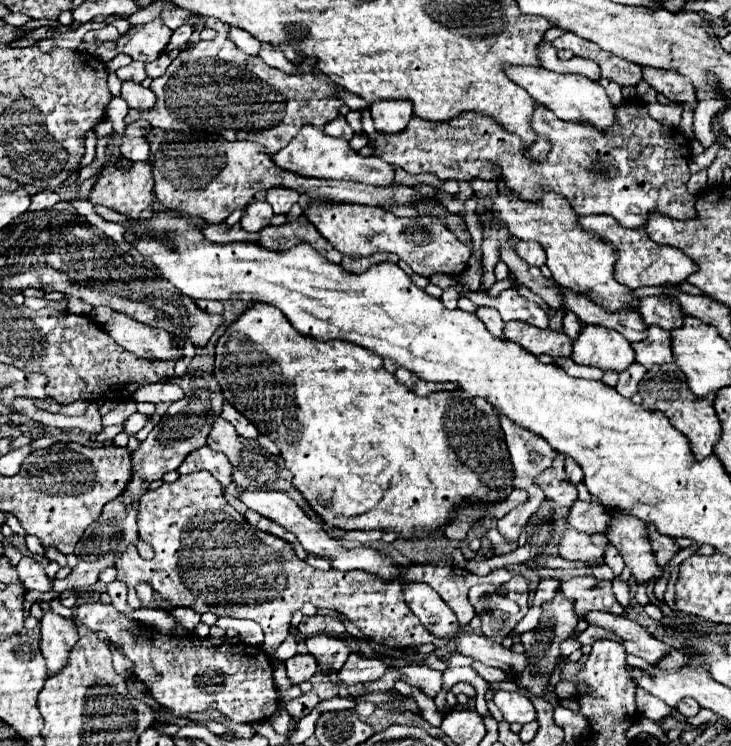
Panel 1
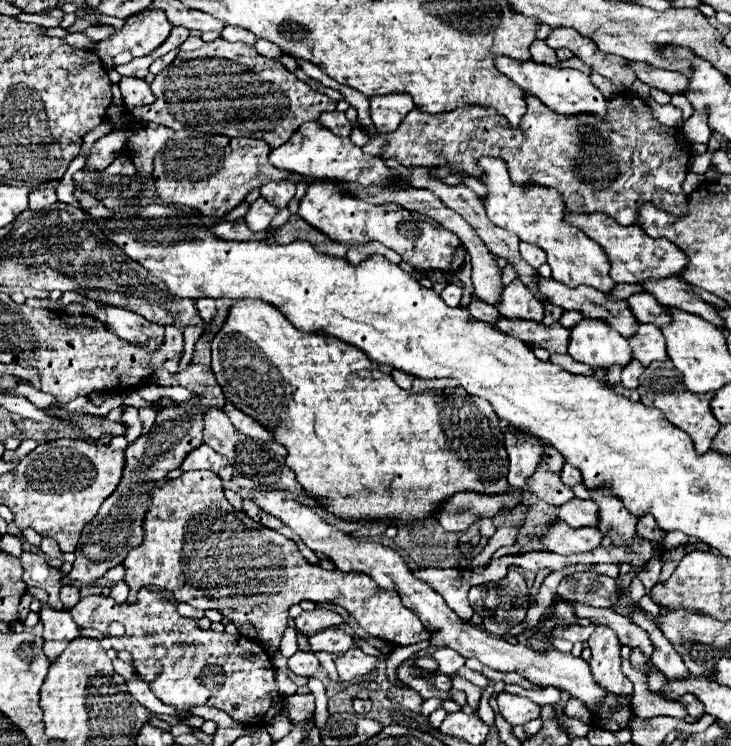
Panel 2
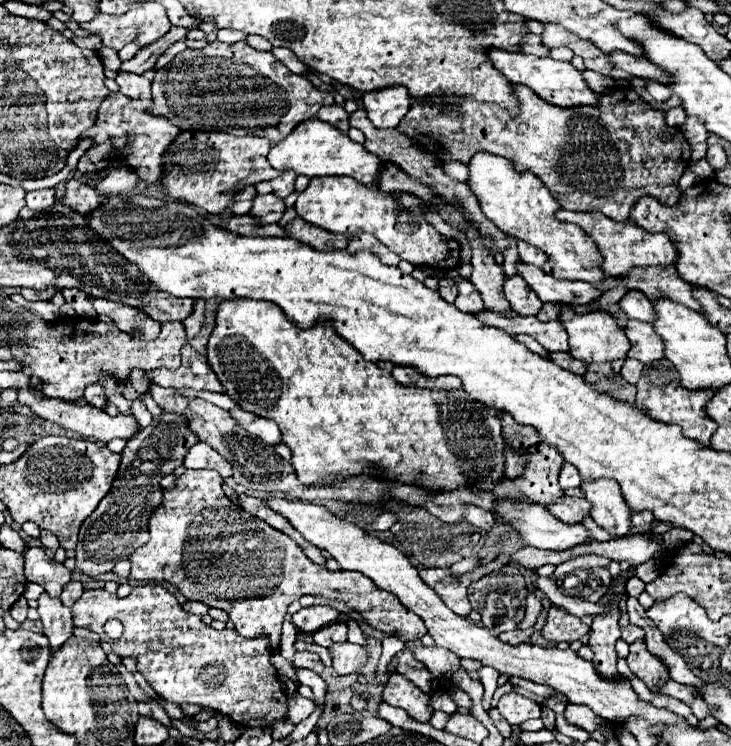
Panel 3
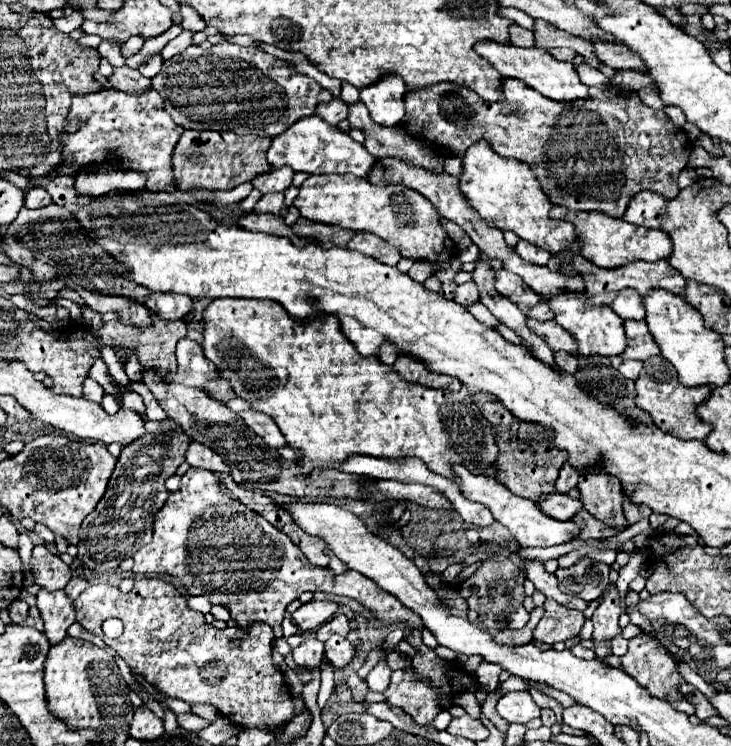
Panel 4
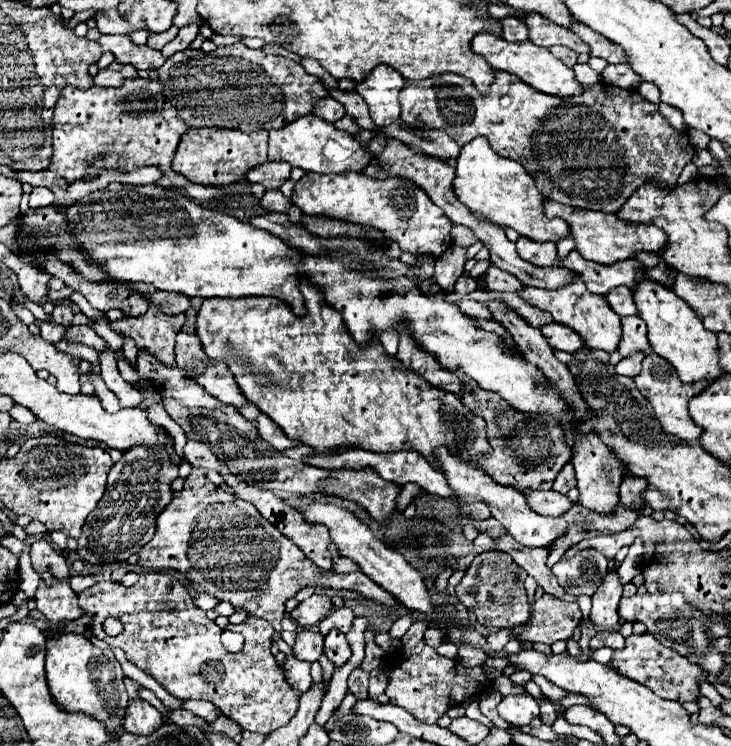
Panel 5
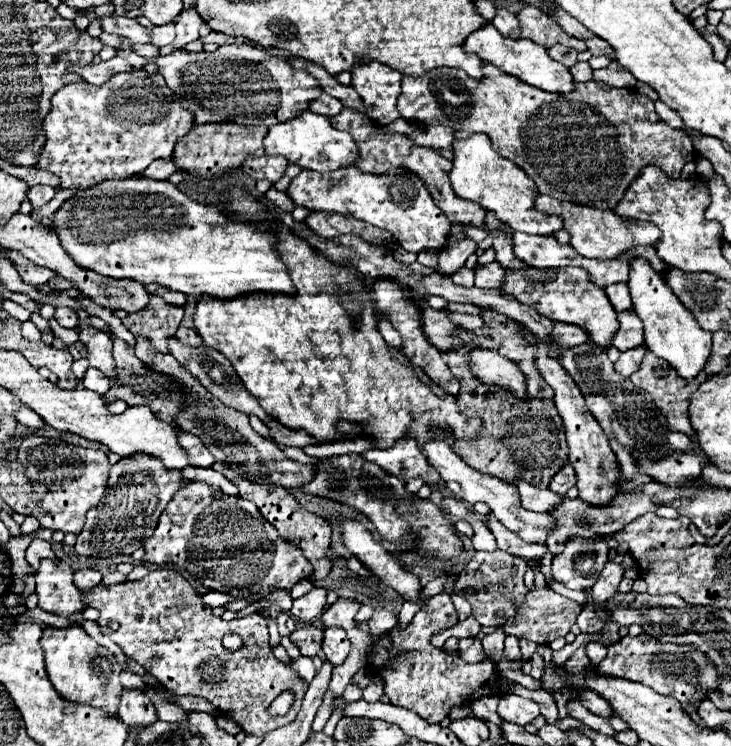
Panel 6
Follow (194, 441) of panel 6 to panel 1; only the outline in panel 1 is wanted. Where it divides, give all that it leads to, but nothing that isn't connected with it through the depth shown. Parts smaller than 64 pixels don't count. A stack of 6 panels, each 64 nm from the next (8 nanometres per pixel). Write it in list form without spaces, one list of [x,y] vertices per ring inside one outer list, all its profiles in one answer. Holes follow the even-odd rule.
[[[202,446],[196,452],[190,452],[182,462],[182,466],[178,468],[178,474],[192,474],[198,470],[210,472],[224,488],[232,482],[232,464],[224,454],[214,452],[208,446]]]

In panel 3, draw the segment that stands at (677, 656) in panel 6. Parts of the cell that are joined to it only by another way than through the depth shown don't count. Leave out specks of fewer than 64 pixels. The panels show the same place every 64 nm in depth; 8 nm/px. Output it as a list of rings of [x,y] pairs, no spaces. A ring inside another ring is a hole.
[[[634,642],[630,644],[630,654],[628,654],[628,666],[630,670],[646,682],[646,686],[658,694],[658,684],[660,682],[666,682],[668,680],[668,670],[664,668],[664,664],[652,656],[646,648],[644,642]]]

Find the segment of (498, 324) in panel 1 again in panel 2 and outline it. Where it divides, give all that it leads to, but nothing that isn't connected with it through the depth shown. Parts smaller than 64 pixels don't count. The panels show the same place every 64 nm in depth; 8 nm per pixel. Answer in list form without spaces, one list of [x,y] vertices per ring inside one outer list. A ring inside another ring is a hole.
[[[472,300],[466,310],[468,310],[474,318],[478,318],[478,320],[482,320],[482,322],[488,322],[492,328],[496,328],[496,318],[500,318],[500,314],[498,314],[498,310],[492,308],[490,304],[480,302],[480,300]]]

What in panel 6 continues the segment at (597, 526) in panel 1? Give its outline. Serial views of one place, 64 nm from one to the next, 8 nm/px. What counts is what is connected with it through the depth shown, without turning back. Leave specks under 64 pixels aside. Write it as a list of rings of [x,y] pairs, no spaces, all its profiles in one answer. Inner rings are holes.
[[[518,480],[516,482],[516,488],[520,492],[520,500],[522,500],[522,506],[532,510],[532,512],[552,512],[552,508],[556,508],[556,504],[560,504],[562,496],[552,492],[552,490],[540,490],[524,480]]]

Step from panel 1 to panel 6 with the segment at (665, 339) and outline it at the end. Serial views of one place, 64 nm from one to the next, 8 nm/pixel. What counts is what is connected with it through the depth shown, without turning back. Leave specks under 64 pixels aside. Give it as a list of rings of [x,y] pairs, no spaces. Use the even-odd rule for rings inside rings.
[[[620,312],[618,322],[620,322],[620,330],[614,336],[614,346],[620,352],[632,350],[632,348],[644,344],[644,326],[640,324],[640,320],[634,312]]]

